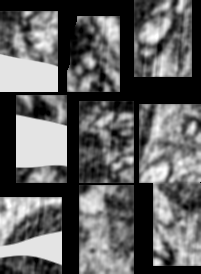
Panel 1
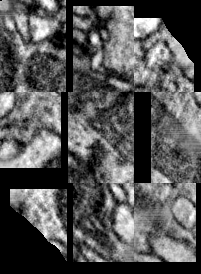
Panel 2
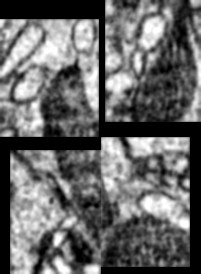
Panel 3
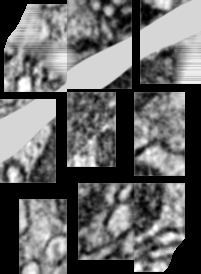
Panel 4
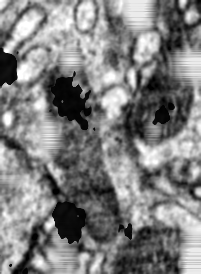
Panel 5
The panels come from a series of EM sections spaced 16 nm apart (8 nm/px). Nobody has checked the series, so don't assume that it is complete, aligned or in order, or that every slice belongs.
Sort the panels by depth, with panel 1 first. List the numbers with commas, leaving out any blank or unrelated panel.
1, 5, 3, 2, 4

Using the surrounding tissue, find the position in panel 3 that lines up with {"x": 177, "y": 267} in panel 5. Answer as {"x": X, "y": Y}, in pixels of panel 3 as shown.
{"x": 166, "y": 259}

